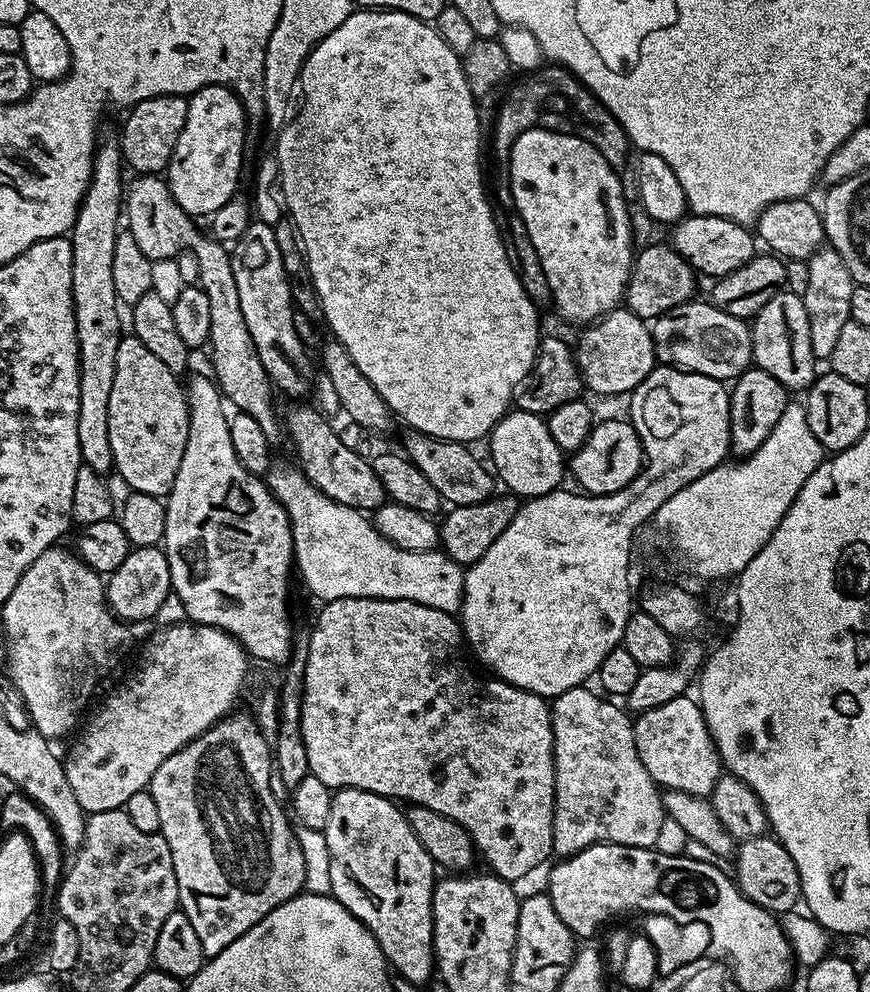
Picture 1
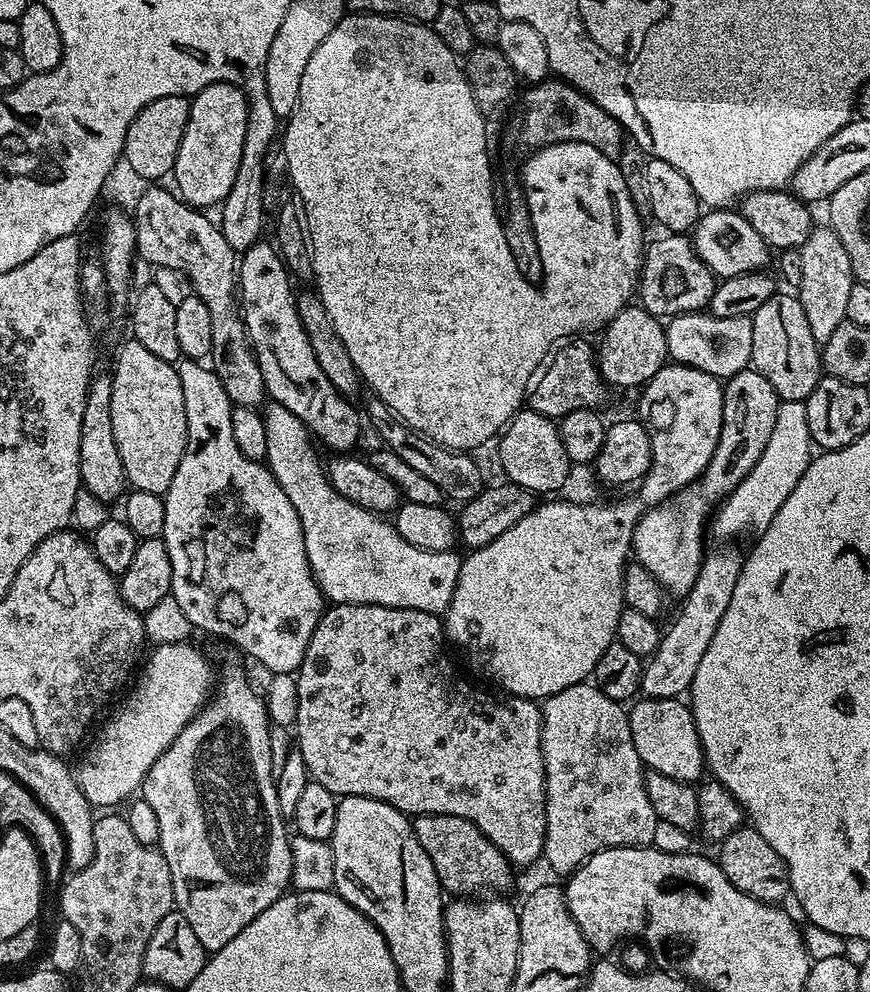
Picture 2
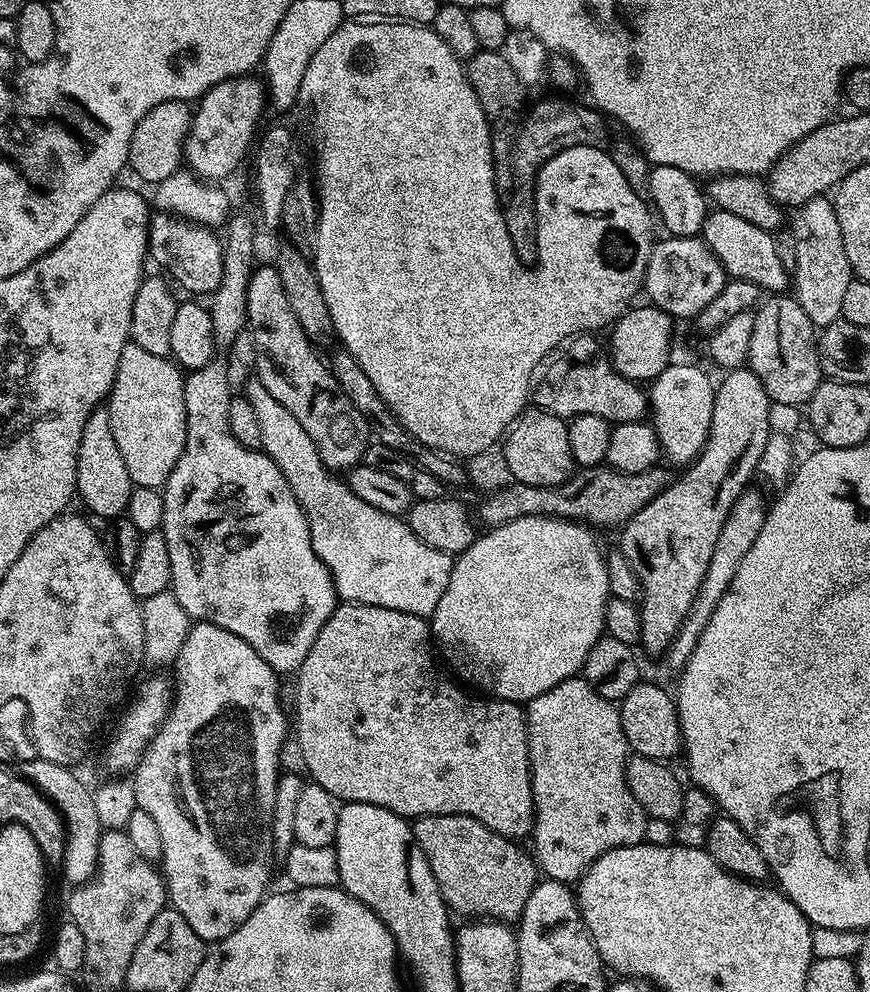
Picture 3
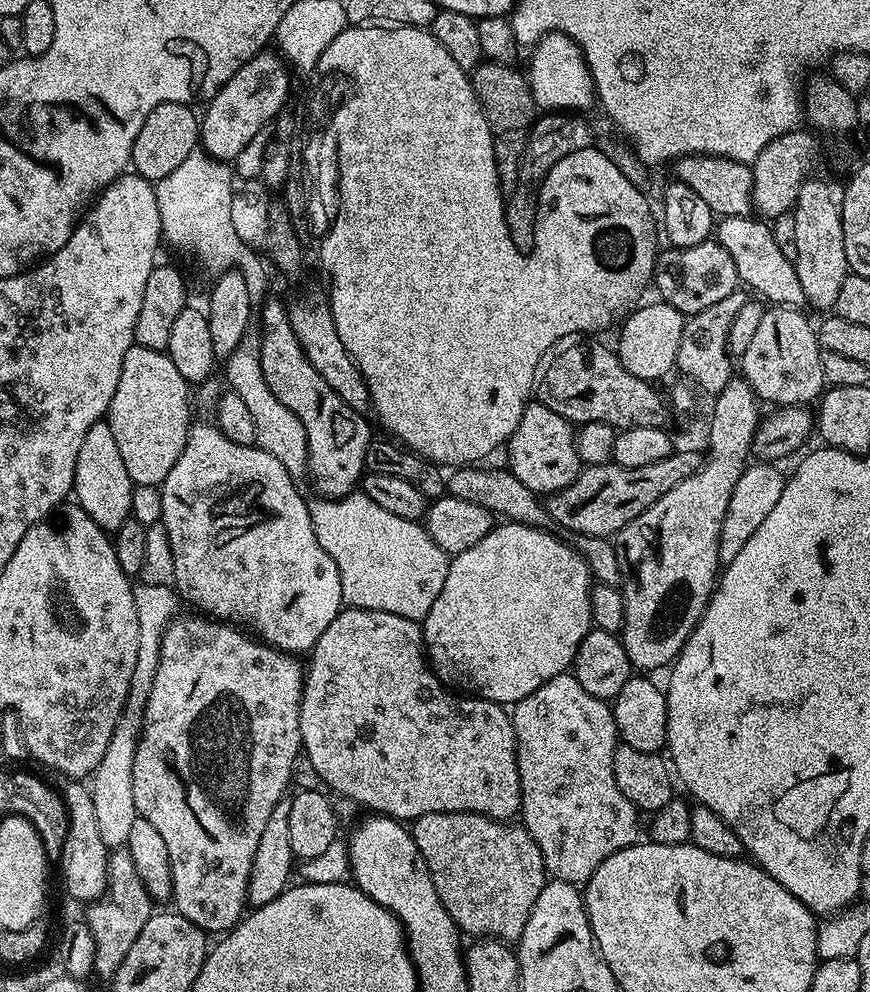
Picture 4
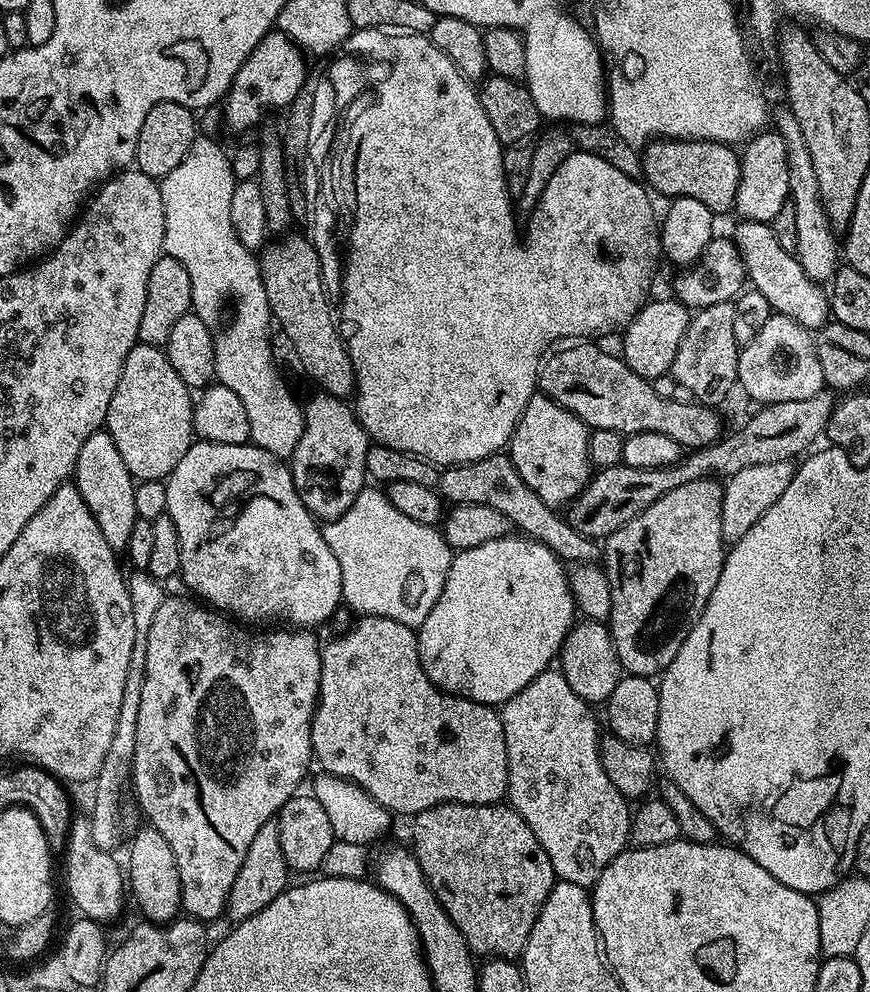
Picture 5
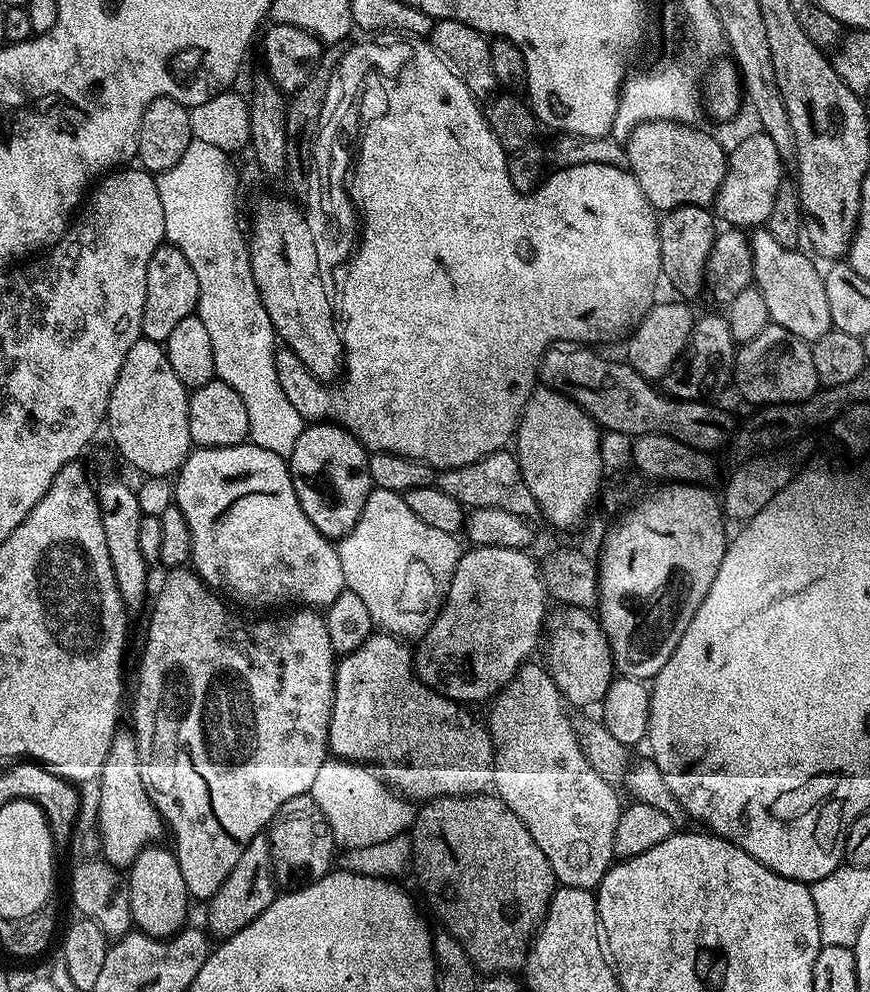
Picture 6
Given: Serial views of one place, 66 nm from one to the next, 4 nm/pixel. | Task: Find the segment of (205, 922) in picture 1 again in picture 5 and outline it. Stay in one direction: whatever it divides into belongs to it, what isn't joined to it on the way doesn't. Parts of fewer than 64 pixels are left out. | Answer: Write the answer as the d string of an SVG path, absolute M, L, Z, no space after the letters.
M180 596L165 598L150 625L149 640L146 647L145 685L142 687L142 704L138 713L137 741L130 773L130 784L136 787L136 800L144 811L147 823L170 846L174 862L178 866L178 878L182 886L180 903L183 911L191 919L201 922L216 920L225 915L228 907L230 886L242 870L246 850L254 842L254 834L262 830L268 820L279 813L281 807L296 795L308 772L308 763L313 763L312 754L312 715L316 712L316 699L320 696L320 654L321 641L312 637L308 630L280 630L284 632L247 632L247 627L233 622L227 615L197 602L195 599L183 600Z

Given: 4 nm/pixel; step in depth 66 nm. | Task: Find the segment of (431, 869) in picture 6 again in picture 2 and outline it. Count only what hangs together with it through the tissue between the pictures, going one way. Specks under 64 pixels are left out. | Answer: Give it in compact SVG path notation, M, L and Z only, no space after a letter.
M430 814L418 816L412 820L412 829L430 862L434 862L434 874L438 874L438 882L445 893L455 894L460 898L472 898L477 894L488 894L491 888L508 888L512 884L514 866L466 818L458 818L450 814Z

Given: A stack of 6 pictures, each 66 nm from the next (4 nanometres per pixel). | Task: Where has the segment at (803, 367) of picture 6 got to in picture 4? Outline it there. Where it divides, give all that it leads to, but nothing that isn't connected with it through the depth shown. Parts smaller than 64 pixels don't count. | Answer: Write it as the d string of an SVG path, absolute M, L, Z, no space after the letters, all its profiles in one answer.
M769 307L762 314L762 323L746 354L738 357L739 371L740 368L744 371L742 378L765 405L808 406L825 391L826 364L822 359L818 332L802 313L800 308Z

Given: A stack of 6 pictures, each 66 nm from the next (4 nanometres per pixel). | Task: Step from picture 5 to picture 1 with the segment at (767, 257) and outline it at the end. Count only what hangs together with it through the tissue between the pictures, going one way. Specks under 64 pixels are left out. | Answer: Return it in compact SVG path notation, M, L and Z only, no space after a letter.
M688 214L683 220L671 225L670 232L672 232L671 248L701 277L719 278L730 274L738 270L738 266L750 262L758 252L758 244L753 233L745 225L728 218Z

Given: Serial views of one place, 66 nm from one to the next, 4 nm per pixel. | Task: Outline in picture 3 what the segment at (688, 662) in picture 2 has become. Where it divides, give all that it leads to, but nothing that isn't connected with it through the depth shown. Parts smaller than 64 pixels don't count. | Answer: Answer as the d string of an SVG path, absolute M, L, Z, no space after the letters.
M746 490L734 502L734 506L728 511L726 522L722 522L722 530L718 533L718 542L714 542L714 554L710 558L710 566L706 566L706 578L702 578L700 592L694 600L694 606L690 608L690 614L682 622L674 642L662 654L664 660L664 672L671 678L679 677L681 670L690 662L690 654L694 654L694 646L698 646L698 638L702 638L702 632L710 622L710 616L714 610L718 610L718 602L722 602L722 594L734 582L734 574L738 574L738 566L742 566L742 558L746 558L750 546L758 539L762 530L762 522L766 518L769 505L764 504L764 496L760 492Z

